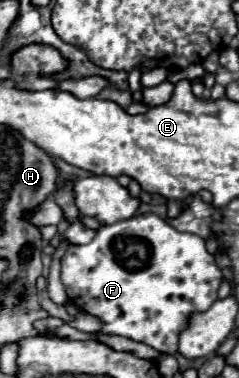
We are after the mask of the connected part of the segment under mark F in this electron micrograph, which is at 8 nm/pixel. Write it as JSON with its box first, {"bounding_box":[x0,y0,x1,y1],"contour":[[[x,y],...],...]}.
{"bounding_box":[61,213,223,355],"contour":[[[153,213],[135,215],[115,225],[105,225],[97,231],[91,243],[69,245],[61,259],[61,283],[65,285],[69,301],[79,311],[101,319],[103,333],[141,341],[165,355],[177,351],[177,337],[185,329],[189,315],[193,311],[205,311],[217,301],[221,279],[223,273],[199,235],[181,233]]]}

